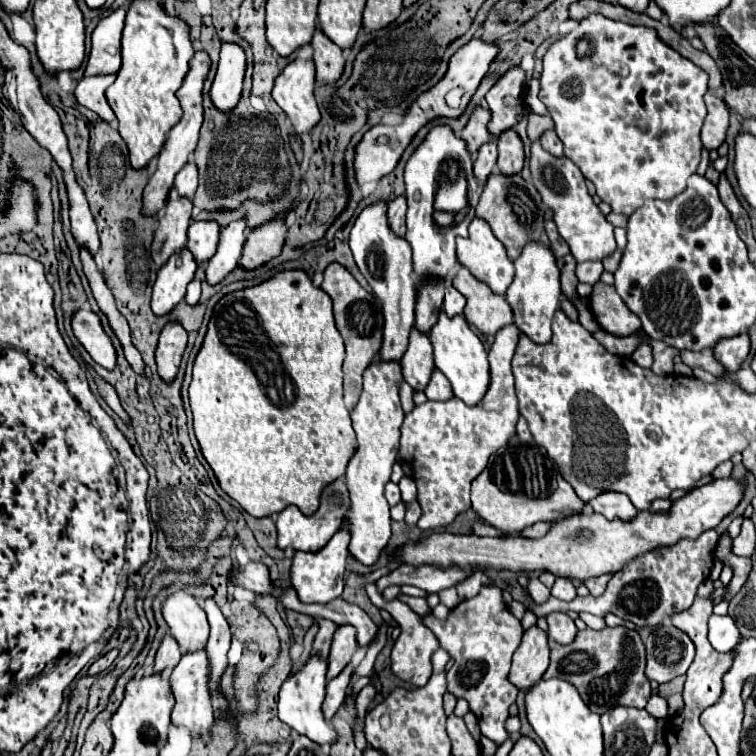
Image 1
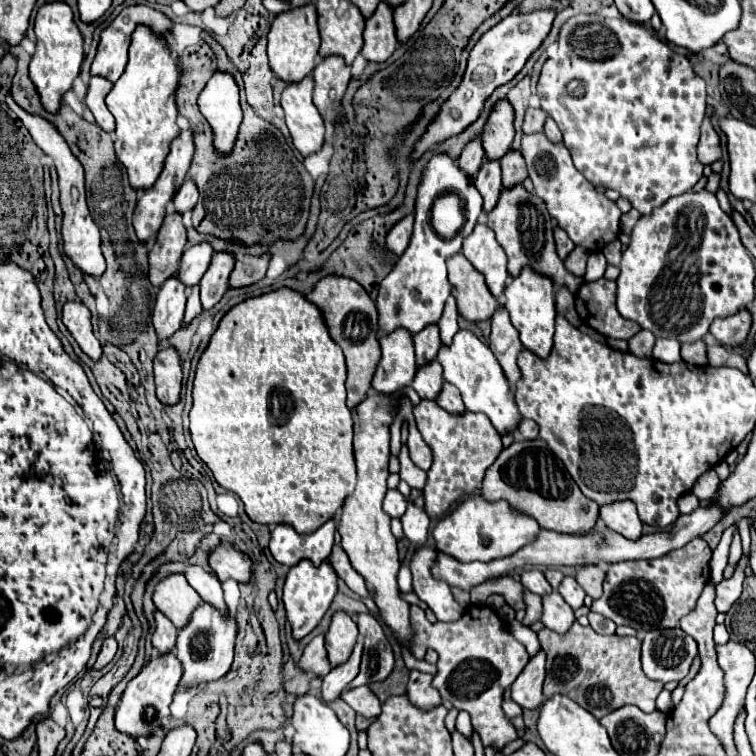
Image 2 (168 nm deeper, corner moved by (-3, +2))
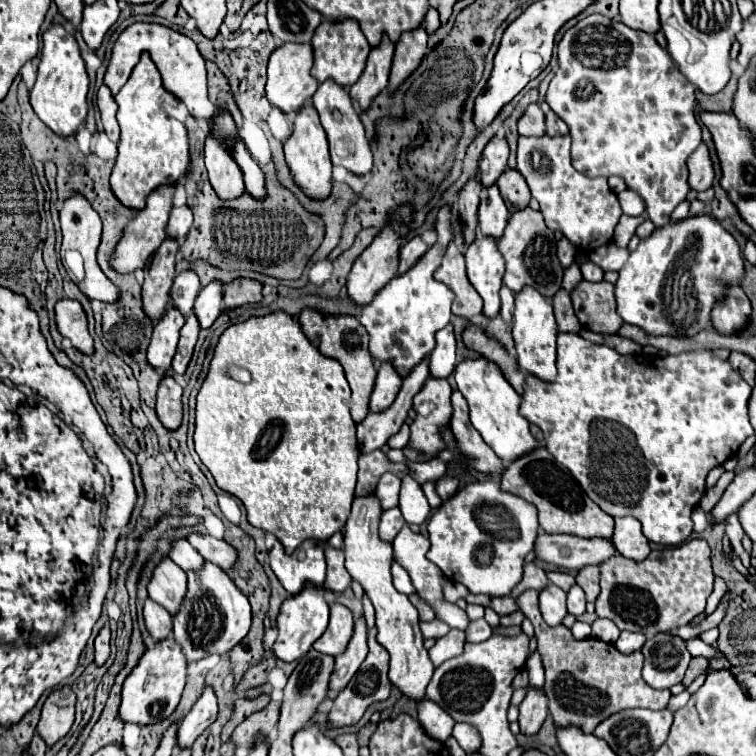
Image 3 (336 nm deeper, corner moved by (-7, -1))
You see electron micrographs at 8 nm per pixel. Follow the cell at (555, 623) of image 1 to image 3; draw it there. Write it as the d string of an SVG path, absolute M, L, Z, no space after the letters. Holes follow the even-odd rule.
M549 585L545 591L539 593L539 609L549 627L557 627L563 623L567 615L567 593L555 585Z

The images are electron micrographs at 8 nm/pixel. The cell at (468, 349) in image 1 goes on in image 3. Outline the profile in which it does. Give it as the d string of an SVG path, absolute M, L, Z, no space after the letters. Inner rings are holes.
M467 357L455 367L455 381L459 391L469 403L469 419L473 427L481 433L483 441L497 453L503 461L513 461L521 457L525 451L539 447L529 431L529 421L519 415L521 395L513 389L513 385L505 379L503 371L497 363L491 363L485 357Z

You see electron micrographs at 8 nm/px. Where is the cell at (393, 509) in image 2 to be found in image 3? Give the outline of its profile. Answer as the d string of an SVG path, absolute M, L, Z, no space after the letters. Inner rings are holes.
M391 507L391 509L383 511L381 523L379 523L381 539L393 541L393 535L397 535L397 531L401 531L403 525L405 525L405 519L403 519L403 513L399 507Z

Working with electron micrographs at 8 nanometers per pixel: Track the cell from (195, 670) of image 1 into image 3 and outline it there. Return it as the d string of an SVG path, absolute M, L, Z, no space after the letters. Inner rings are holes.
M205 563L201 571L189 571L189 595L181 605L177 617L173 617L173 637L181 645L189 663L197 663L209 655L229 653L251 629L251 605L235 587L231 577L217 569L213 563Z

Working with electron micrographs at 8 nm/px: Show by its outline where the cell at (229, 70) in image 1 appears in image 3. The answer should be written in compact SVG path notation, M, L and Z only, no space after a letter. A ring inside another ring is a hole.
M217 105L217 113L211 119L211 129L205 141L205 167L209 181L221 199L235 199L243 193L241 167L233 159L229 145L237 139L237 125L231 113Z

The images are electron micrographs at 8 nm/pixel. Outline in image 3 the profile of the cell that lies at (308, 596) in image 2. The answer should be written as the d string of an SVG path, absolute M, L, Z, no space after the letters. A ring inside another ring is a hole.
M305 583L305 587L299 593L289 595L283 601L281 611L279 611L279 617L277 617L279 637L277 637L277 641L273 645L273 651L275 651L275 657L277 659L297 661L321 637L321 633L327 629L327 623L329 623L329 605L325 601L325 595L327 593L329 593L329 589L325 589L321 585Z

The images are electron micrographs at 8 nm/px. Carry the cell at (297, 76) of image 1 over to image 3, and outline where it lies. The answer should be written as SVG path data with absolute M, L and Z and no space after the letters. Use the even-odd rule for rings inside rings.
M305 105L297 111L293 123L293 135L285 141L285 161L299 183L299 187L309 195L323 199L331 191L331 159L329 159L329 143L325 139L325 129L319 123L317 109Z

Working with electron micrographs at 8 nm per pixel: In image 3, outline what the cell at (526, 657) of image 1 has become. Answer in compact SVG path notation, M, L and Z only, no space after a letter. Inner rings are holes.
M527 687L527 695L519 705L519 725L527 735L535 735L547 717L547 695L543 689Z

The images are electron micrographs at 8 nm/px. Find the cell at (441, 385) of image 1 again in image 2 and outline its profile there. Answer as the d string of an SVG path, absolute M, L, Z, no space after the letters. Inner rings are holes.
M443 384L443 390L437 398L437 404L447 410L449 414L465 414L465 406L463 406L463 400L461 400L461 394L457 392L457 388L453 388L451 384Z

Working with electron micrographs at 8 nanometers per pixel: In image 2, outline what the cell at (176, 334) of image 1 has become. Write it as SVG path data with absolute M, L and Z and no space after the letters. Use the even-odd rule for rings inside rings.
M163 348L155 356L155 388L157 398L165 406L175 406L181 392L181 360L175 348Z

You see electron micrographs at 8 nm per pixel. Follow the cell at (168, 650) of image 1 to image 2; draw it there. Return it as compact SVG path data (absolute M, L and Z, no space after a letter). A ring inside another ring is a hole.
M159 610L153 614L155 616L155 632L151 636L151 644L161 652L167 654L173 650L175 646L175 638L177 638L177 628L173 622L169 622Z

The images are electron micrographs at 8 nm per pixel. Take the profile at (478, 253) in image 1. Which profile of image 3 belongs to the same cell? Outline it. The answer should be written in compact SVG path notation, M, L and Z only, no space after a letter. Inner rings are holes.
M477 233L465 253L465 261L467 277L483 299L485 317L495 317L499 313L499 289L505 273L505 259L497 249L497 241L489 235Z

